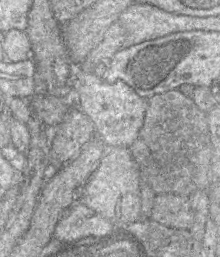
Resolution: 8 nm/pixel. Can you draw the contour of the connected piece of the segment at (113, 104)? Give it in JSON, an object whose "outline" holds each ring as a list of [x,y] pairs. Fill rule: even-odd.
{"outline":[[[75,67],[71,73],[72,104],[79,107],[93,122],[97,136],[108,148],[129,148],[144,124],[148,99],[139,96],[123,81],[108,83],[94,73],[87,73]]]}

